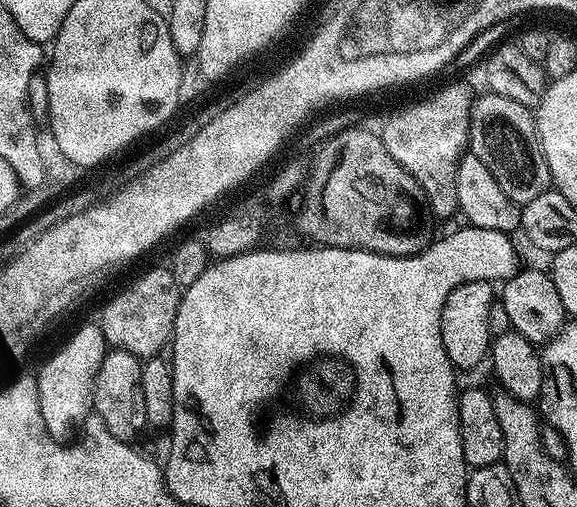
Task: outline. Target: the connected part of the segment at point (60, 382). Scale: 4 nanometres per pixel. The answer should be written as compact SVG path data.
M95 322L80 327L64 343L61 351L56 351L44 363L40 371L40 408L42 421L57 443L67 444L72 434L79 432L93 414L96 401L96 378L104 363L106 344L104 334Z

